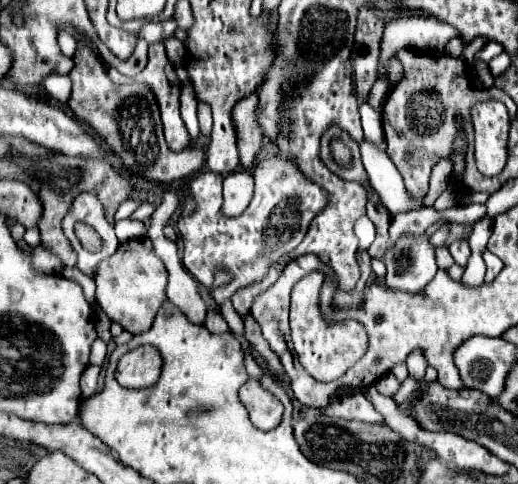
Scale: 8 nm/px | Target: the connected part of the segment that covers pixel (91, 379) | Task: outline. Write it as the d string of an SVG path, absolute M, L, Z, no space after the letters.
M96 365L86 367L86 371L82 373L82 379L80 379L82 397L90 397L90 395L94 395L94 393L96 393L96 385L98 385L98 373L100 373L100 367L96 367Z

